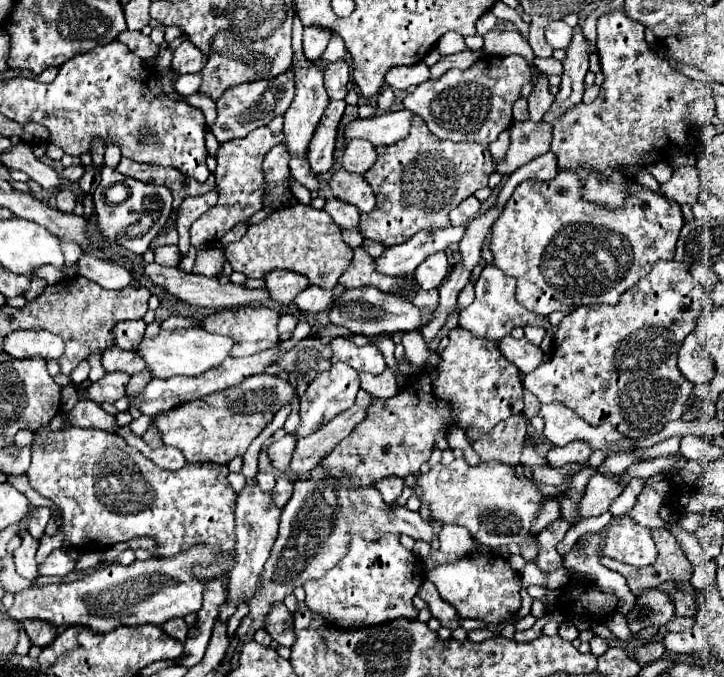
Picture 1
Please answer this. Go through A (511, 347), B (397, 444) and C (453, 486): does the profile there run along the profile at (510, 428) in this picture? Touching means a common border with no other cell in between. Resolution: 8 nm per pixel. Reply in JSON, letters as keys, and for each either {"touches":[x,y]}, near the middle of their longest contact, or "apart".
{"A":"apart","B":{"touches":[495,426]},"C":{"touches":[500,462]}}

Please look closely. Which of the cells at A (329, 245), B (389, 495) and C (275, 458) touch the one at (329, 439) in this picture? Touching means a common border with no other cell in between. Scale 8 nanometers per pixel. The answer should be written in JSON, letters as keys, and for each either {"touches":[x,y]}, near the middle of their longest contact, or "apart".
{"A":"apart","B":"apart","C":{"touches":[291,457]}}

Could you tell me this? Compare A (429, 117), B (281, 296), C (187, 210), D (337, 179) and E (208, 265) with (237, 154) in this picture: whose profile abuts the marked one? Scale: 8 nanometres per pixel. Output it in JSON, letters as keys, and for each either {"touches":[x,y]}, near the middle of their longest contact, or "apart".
{"A":"apart","B":"apart","C":{"touches":[201,215]},"D":"apart","E":{"touches":[207,244]}}

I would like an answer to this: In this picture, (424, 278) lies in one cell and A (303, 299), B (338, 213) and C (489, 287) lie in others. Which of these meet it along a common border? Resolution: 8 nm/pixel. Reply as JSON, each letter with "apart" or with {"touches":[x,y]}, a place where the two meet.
{"A":"apart","B":"apart","C":"apart"}

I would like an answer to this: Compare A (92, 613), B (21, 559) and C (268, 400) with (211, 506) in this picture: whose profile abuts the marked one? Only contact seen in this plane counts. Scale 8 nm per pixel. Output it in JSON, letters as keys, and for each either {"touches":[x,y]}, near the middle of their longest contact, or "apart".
{"A":{"touches":[185,551]},"B":{"touches":[36,552]},"C":{"touches":[207,462]}}

